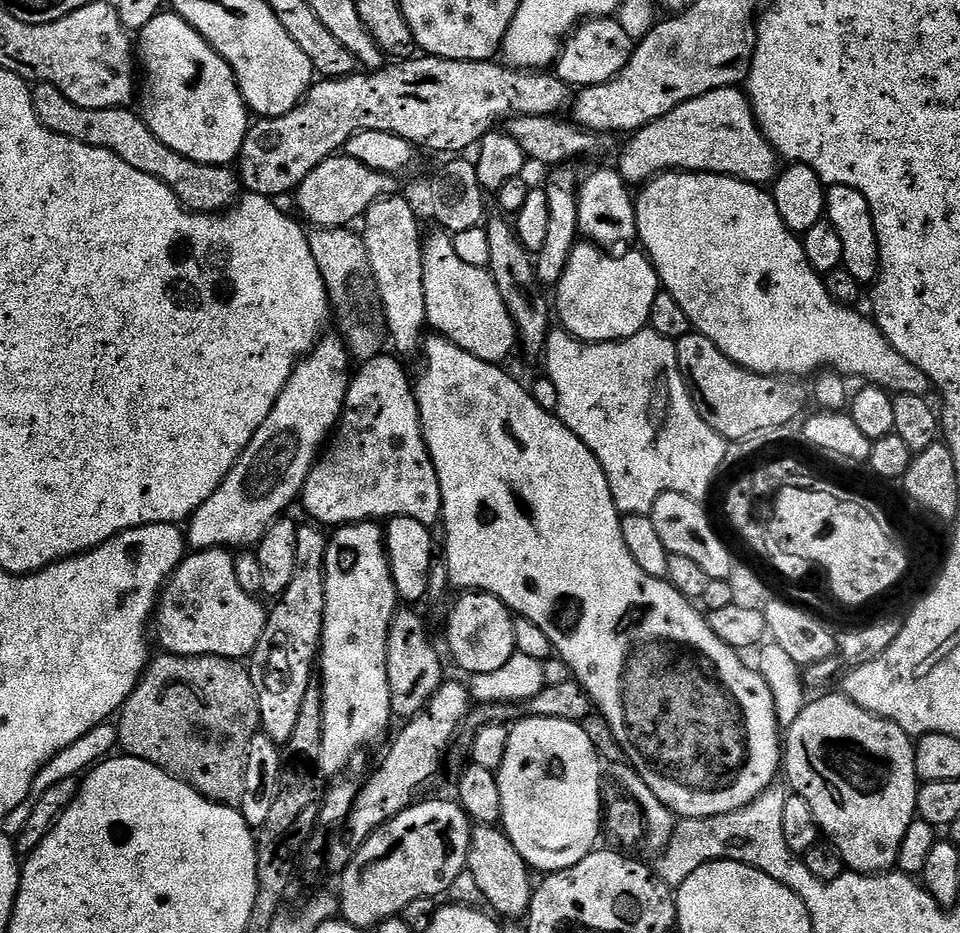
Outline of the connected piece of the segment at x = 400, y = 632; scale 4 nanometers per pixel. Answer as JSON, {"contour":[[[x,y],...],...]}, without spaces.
{"contour":[[[404,606],[397,611],[390,626],[390,634],[386,642],[386,678],[390,686],[390,702],[393,713],[397,717],[401,716],[401,721],[407,722],[419,712],[423,712],[425,706],[430,702],[430,698],[446,682],[444,676],[444,664],[440,661],[440,656],[436,653],[436,648],[432,645],[432,640],[428,637],[428,628],[424,625],[424,620],[416,612],[411,612],[411,607]]]}

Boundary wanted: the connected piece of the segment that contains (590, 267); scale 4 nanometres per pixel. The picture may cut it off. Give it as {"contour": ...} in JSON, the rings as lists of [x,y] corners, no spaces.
{"contour":[[[580,242],[577,243],[574,250],[571,252],[570,258],[567,260],[566,270],[563,272],[562,278],[559,280],[556,285],[556,300],[554,296],[554,306],[556,306],[556,316],[557,319],[562,322],[561,327],[571,333],[573,337],[577,340],[583,340],[585,343],[604,343],[606,341],[614,341],[614,340],[625,340],[628,337],[633,337],[634,334],[643,331],[647,325],[650,316],[650,309],[654,304],[654,298],[657,297],[659,291],[661,291],[662,285],[660,282],[660,278],[656,272],[656,268],[653,267],[652,261],[649,260],[647,255],[640,250],[637,252],[628,252],[622,256],[612,256],[616,254],[606,253],[603,249],[597,248],[594,244],[590,242]]]}

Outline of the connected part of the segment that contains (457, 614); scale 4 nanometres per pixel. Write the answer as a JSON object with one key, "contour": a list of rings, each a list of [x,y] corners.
{"contour":[[[465,591],[464,596],[448,612],[448,625],[444,628],[444,640],[448,643],[448,652],[452,660],[472,676],[478,674],[490,674],[510,662],[512,656],[517,655],[516,643],[514,642],[514,614],[498,598],[494,598],[488,592]]]}

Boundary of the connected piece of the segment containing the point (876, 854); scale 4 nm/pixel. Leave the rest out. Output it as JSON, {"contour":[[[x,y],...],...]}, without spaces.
{"contour":[[[843,694],[809,699],[782,740],[782,772],[792,783],[791,791],[806,798],[821,833],[835,846],[849,872],[879,876],[896,868],[902,838],[917,819],[916,745],[892,720],[862,710]]]}

